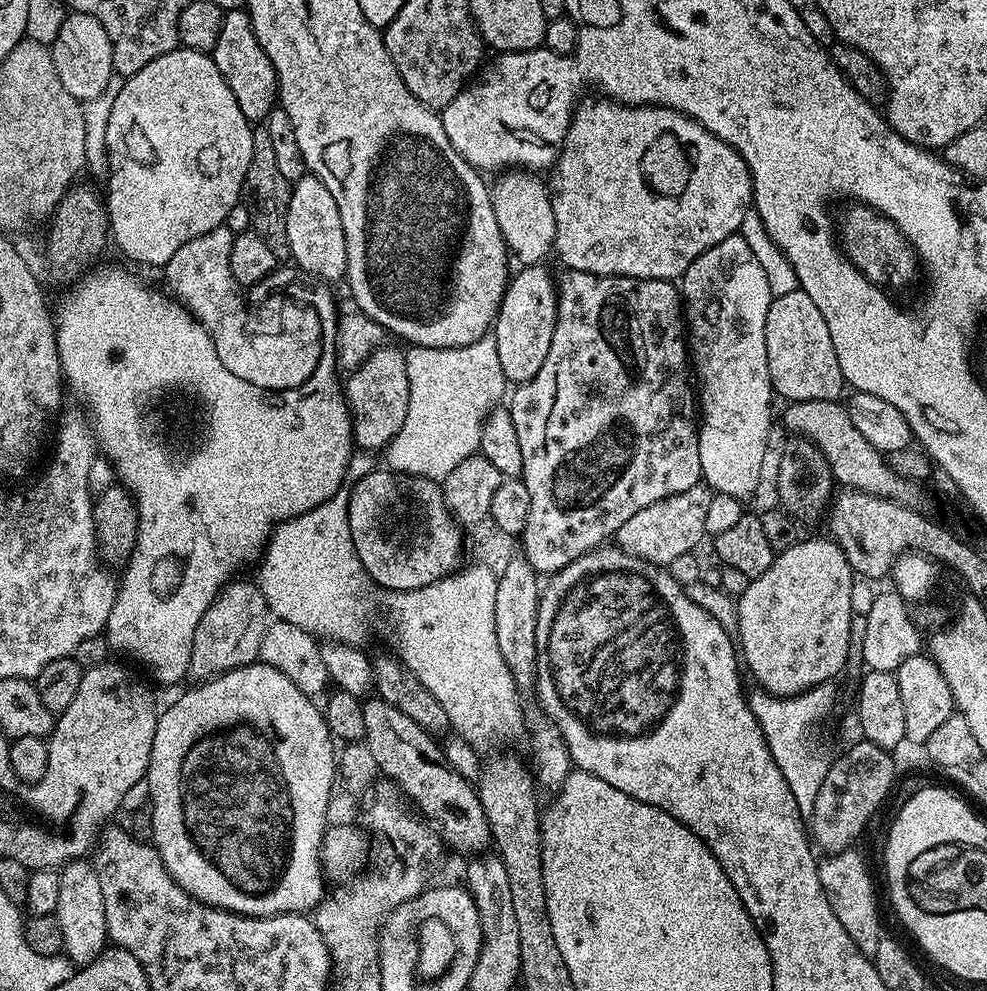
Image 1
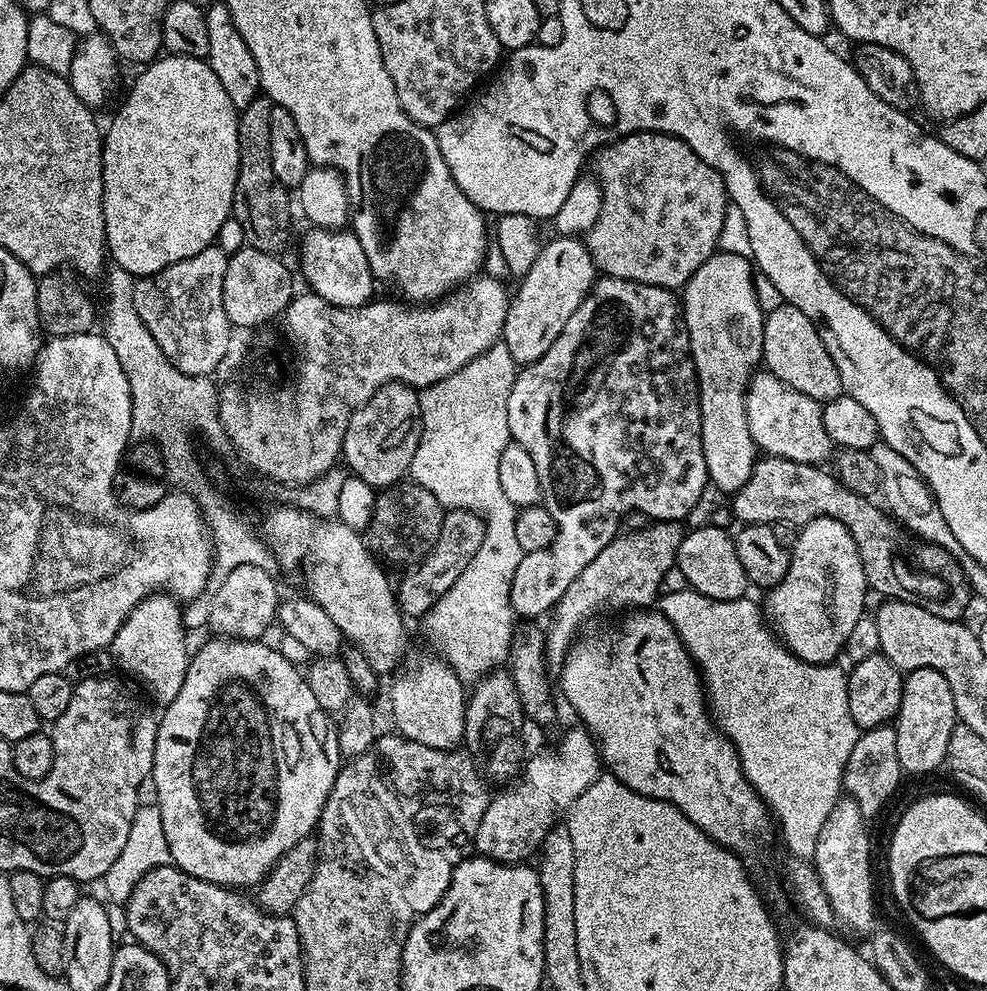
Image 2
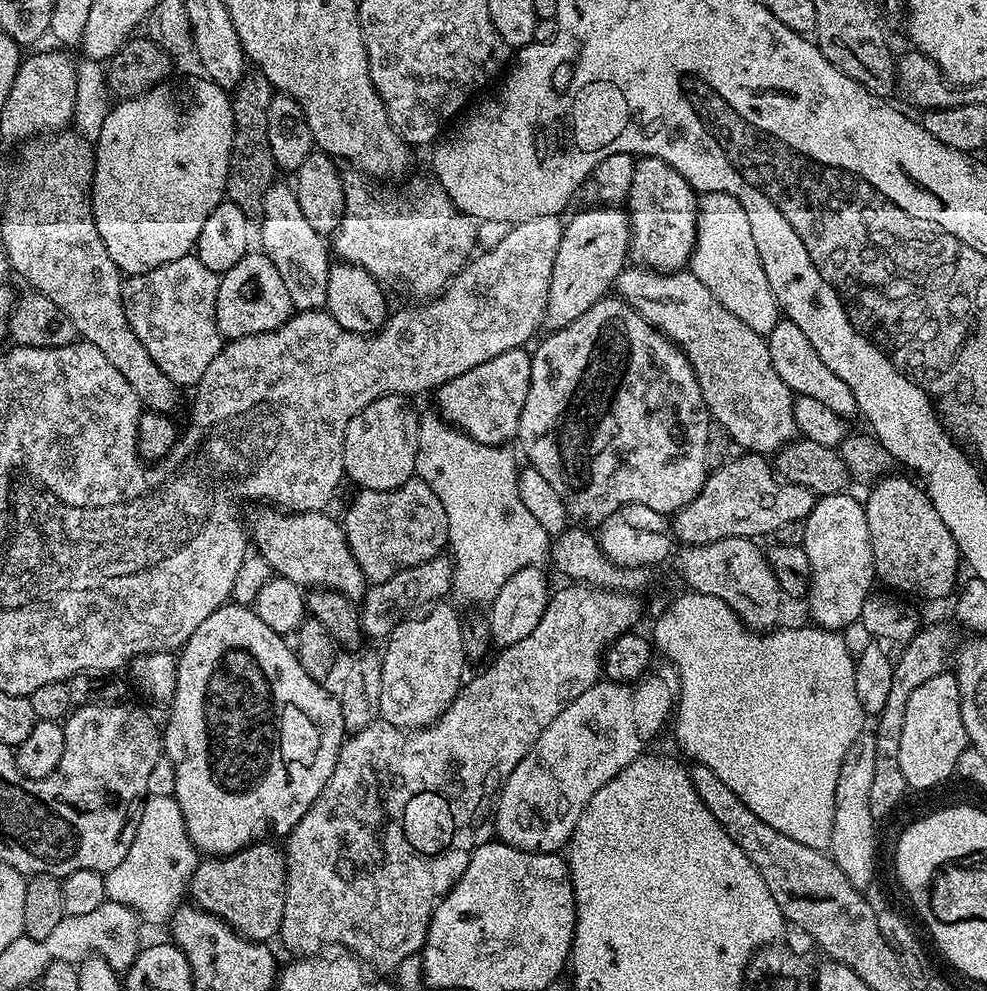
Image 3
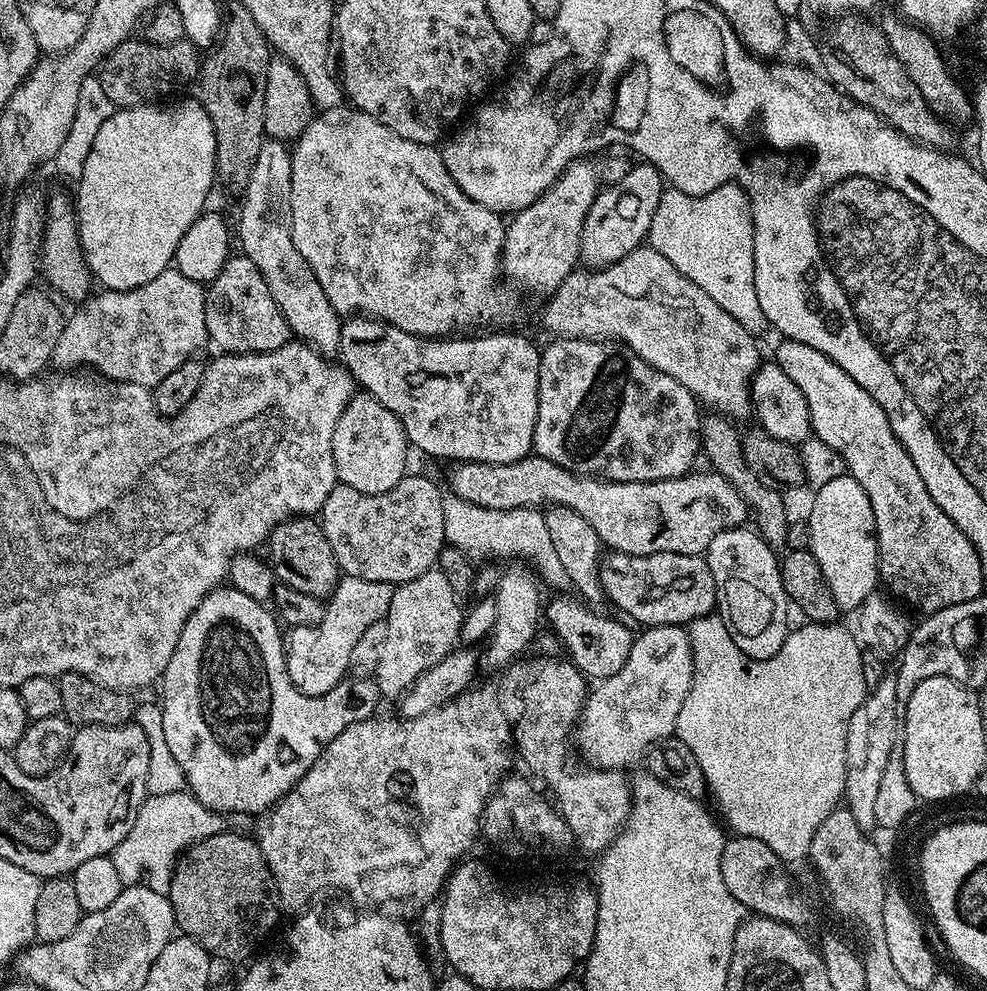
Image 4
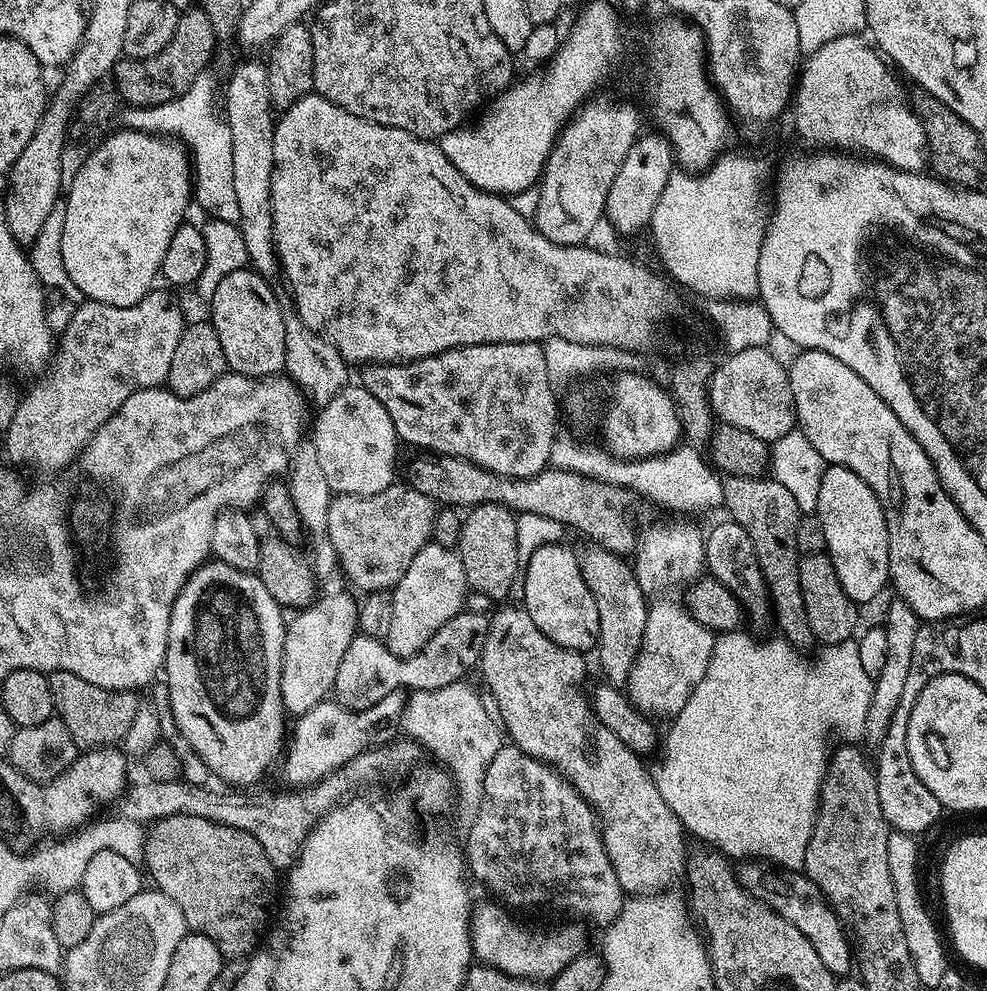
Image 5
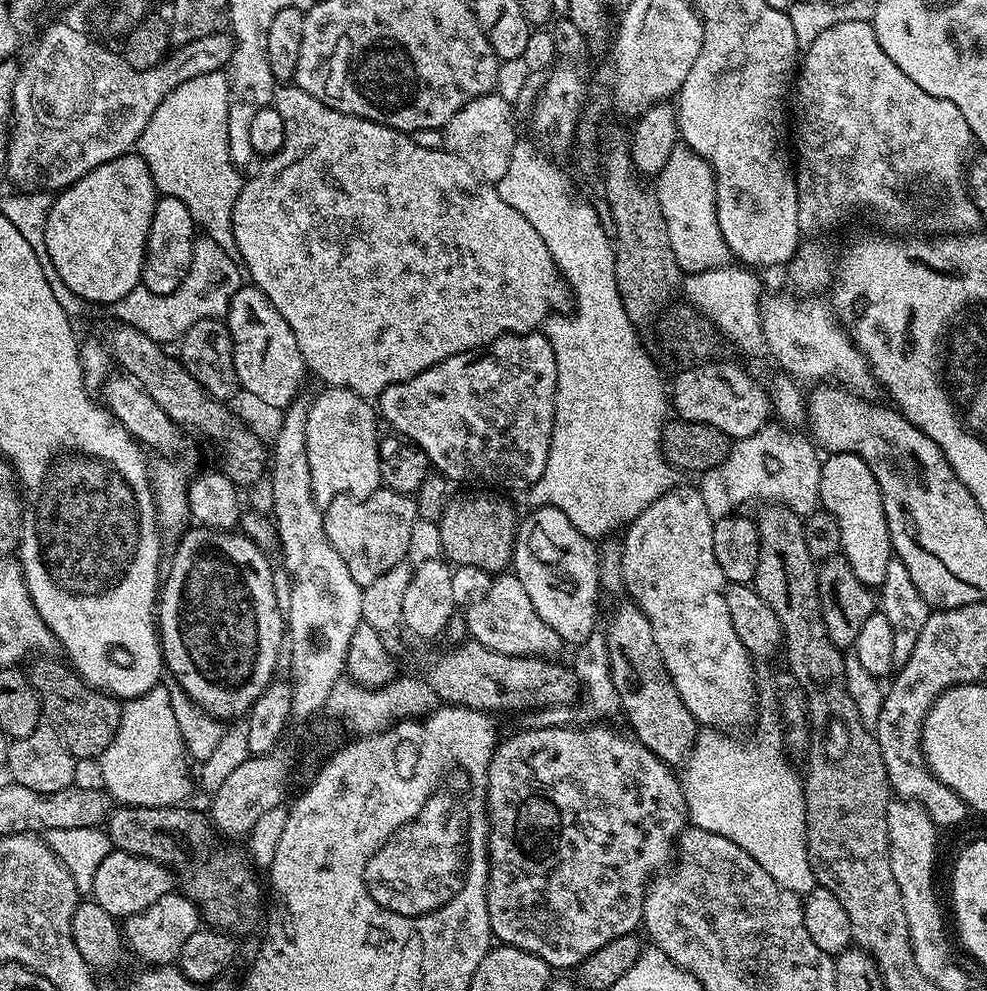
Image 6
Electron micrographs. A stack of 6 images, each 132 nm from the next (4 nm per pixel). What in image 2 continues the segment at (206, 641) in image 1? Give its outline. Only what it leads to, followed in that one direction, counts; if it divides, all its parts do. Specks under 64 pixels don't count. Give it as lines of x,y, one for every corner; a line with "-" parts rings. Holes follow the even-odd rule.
243,564
234,570
225,580
219,581
216,597
212,600
212,609
208,612
208,624
215,635
230,640
260,640
278,616
282,595
276,589
273,573
262,566

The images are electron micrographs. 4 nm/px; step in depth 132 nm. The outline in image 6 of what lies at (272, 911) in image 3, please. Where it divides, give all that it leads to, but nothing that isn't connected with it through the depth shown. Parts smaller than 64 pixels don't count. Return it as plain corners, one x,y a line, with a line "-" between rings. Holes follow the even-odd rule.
116,806
106,817
106,831
113,849
129,852
135,856
145,856
148,860
156,860
178,877
183,895
188,896
200,910
203,923
215,928
217,932
227,932
233,937
241,938
256,927
261,927
262,913
266,908
266,896
260,893
260,880
247,851
240,848
216,848
217,833
210,823
209,817
195,812
189,806
174,808
147,808
146,806

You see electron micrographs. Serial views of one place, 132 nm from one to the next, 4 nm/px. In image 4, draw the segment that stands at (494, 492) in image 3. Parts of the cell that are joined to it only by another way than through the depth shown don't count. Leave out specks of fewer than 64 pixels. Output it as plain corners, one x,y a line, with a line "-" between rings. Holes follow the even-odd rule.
455,494
445,495
444,538
473,562
498,562
496,560
503,556
514,556
510,558
520,562
533,560
536,564
558,565
558,554
554,554
554,542
550,542
544,512
536,506
498,510
476,506

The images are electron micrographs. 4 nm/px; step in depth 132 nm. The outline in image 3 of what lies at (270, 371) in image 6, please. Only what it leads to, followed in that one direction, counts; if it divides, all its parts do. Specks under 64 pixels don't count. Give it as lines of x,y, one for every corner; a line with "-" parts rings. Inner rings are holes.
249,250
245,256
238,258
238,263
230,266
220,276
218,286
218,302
216,303
216,325
225,341
246,338
263,332
275,332
281,328
294,314
290,293
286,291
286,282
282,282
282,274
278,274
278,266
270,262
270,258
260,250

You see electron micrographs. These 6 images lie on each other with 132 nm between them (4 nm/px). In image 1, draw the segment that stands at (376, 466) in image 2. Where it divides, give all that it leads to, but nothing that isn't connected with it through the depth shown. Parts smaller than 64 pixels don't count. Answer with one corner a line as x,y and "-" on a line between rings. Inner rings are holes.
388,347
375,348
366,358
366,362
362,362
362,366
349,375
352,377
348,380
348,388
346,387
346,399
348,410
352,413
352,438
357,449
379,448
379,450
384,450
402,429
402,424
407,418
410,383
407,381
405,353
401,349

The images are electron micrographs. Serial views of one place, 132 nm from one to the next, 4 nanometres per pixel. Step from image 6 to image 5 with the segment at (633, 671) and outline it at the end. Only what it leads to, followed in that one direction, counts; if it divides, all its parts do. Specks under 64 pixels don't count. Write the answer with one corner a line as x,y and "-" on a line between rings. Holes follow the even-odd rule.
588,546
585,552
579,553
580,569
586,586
590,586
590,594
594,594
594,606
598,606
598,653
600,652
600,668
604,671
603,679
617,686
627,685
628,675
640,653
642,634
646,634
646,618
648,617
648,601
644,591
638,586
635,567
624,561
623,555
611,552
599,546

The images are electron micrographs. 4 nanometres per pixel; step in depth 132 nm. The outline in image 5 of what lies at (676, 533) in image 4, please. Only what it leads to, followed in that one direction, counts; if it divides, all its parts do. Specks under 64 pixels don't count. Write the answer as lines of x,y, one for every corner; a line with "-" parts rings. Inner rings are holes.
427,450
412,454
408,465
403,465
403,479
418,494
426,494
437,505
457,510
469,510
482,503
496,503
512,512
533,512
548,518
565,529
577,528
584,536
589,536
593,545
617,554
627,553
633,543
632,532
628,529
628,511
632,508
634,493
629,488
607,484
601,480
591,480
570,470
547,467
528,480
515,480
494,474
469,460
441,456

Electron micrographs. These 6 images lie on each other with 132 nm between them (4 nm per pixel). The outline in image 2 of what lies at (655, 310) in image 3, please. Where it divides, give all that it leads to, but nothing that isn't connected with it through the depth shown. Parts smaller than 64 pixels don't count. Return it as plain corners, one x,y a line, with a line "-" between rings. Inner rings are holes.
757,371
748,383
746,422
757,449
770,456
781,456
794,462
824,466
833,459
834,443
823,425
821,401
788,388
774,373

